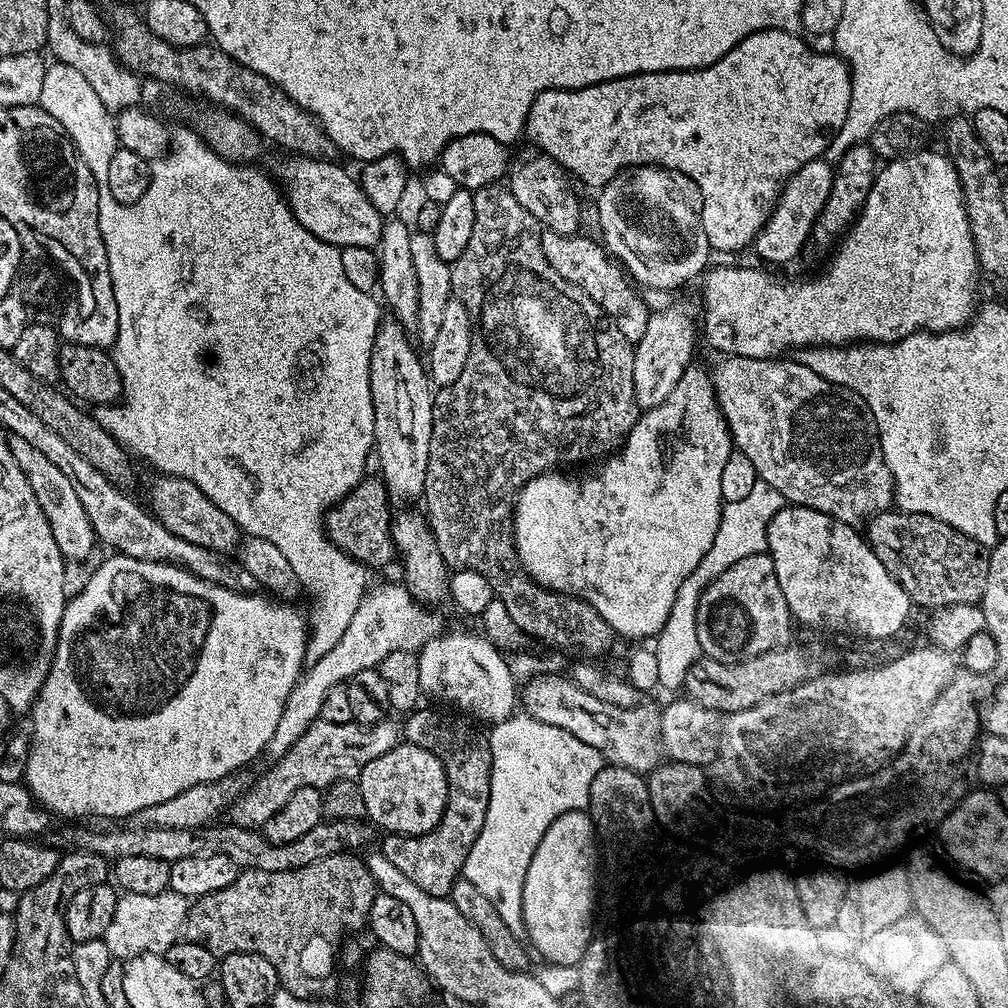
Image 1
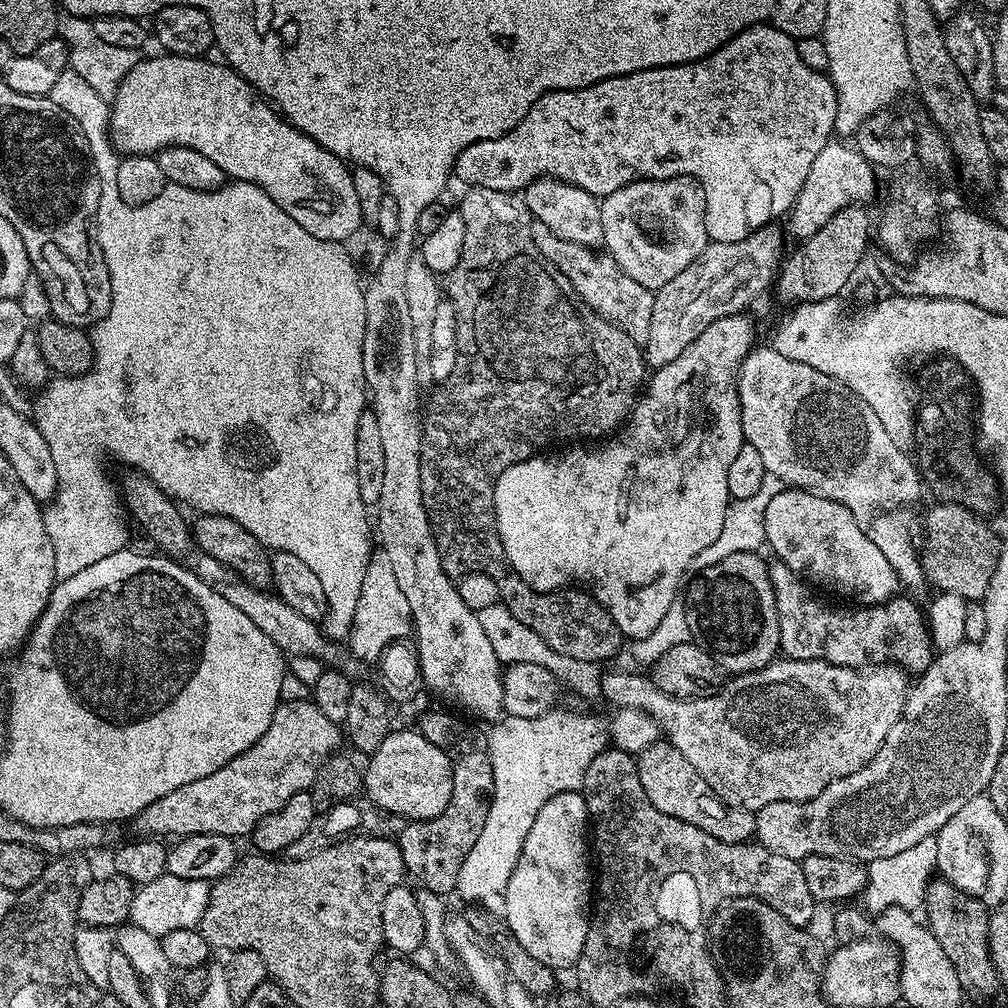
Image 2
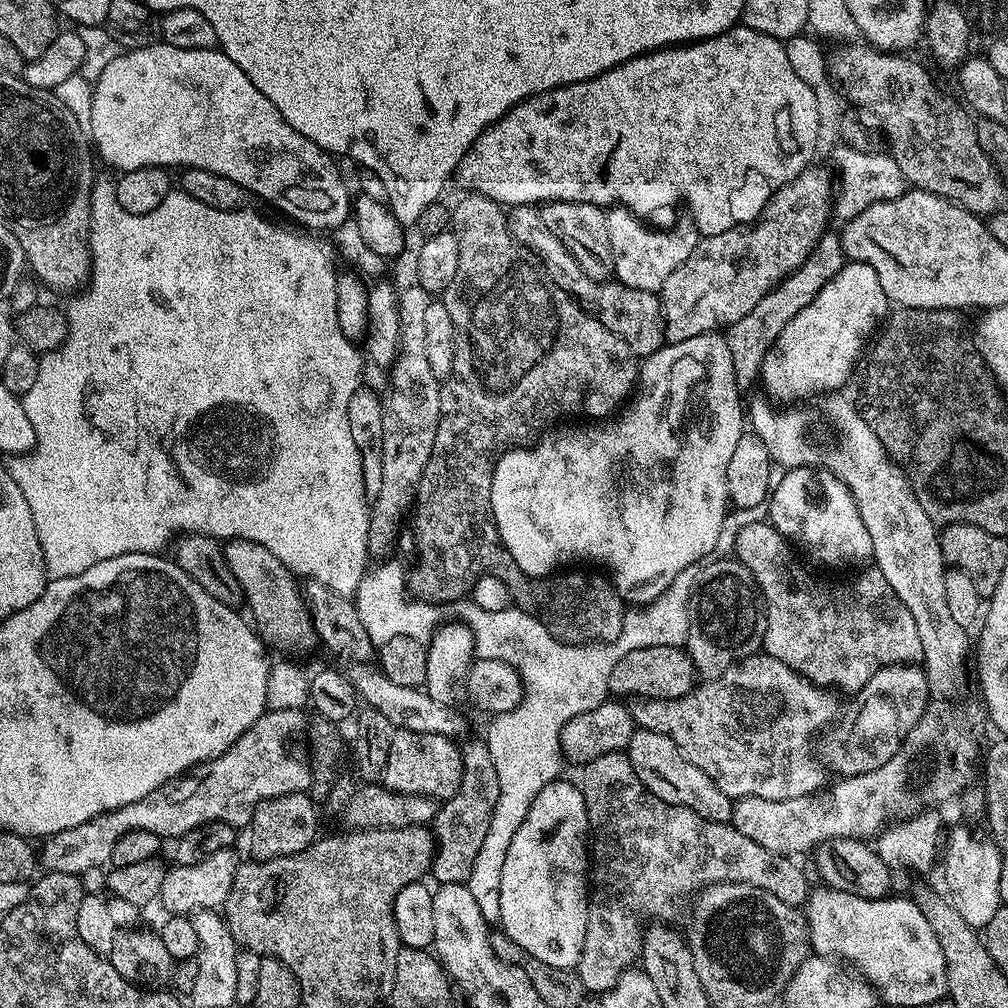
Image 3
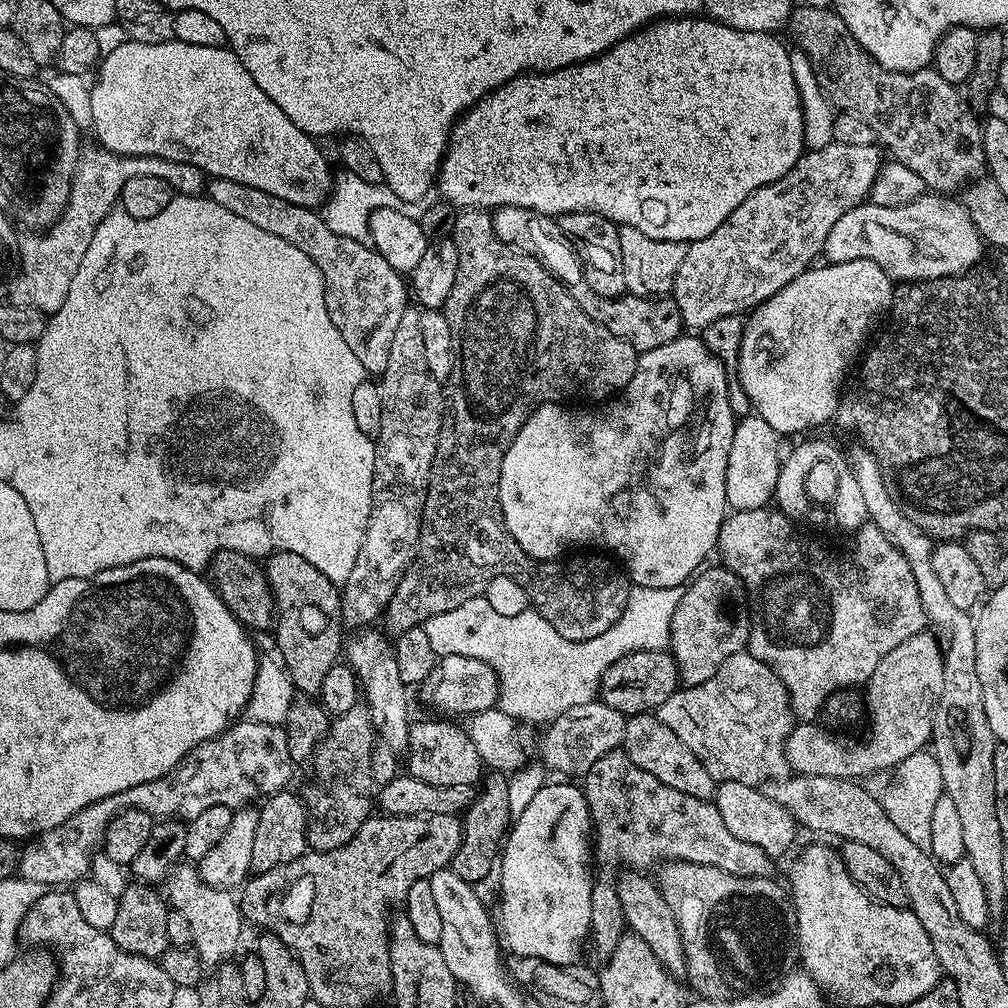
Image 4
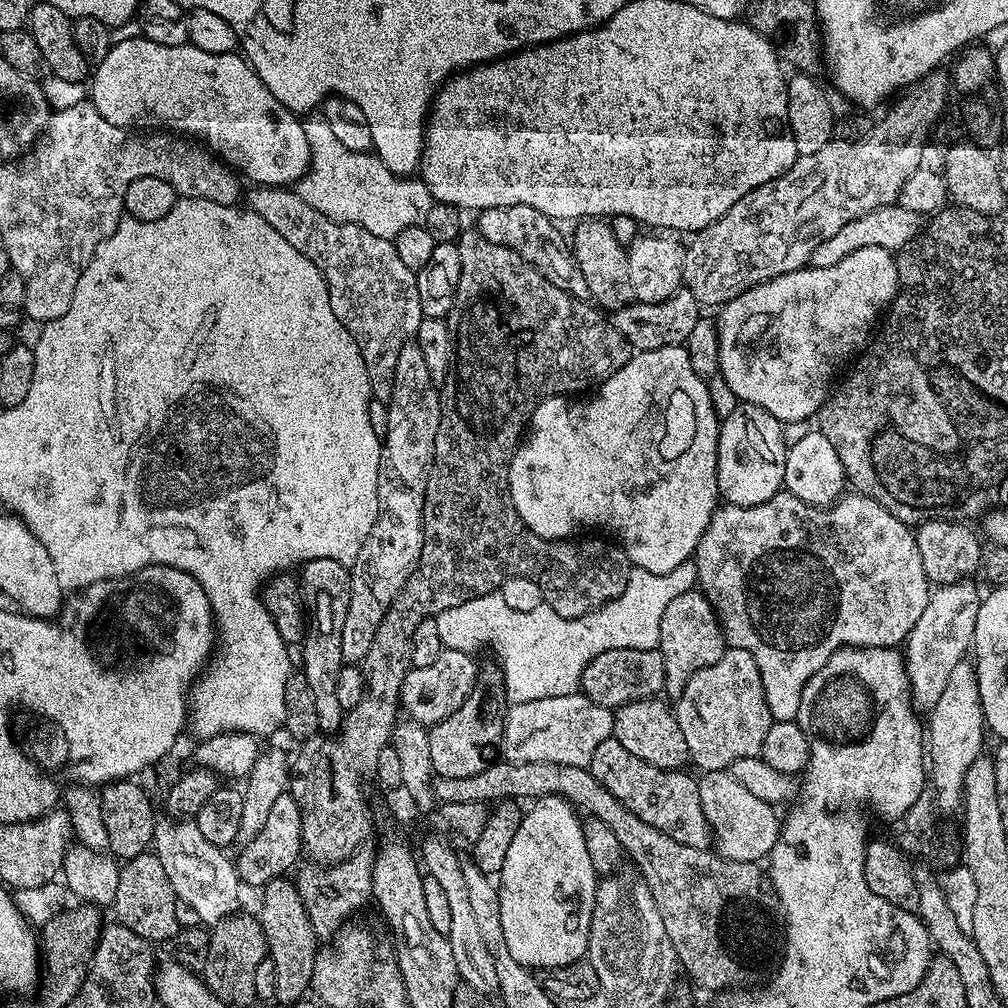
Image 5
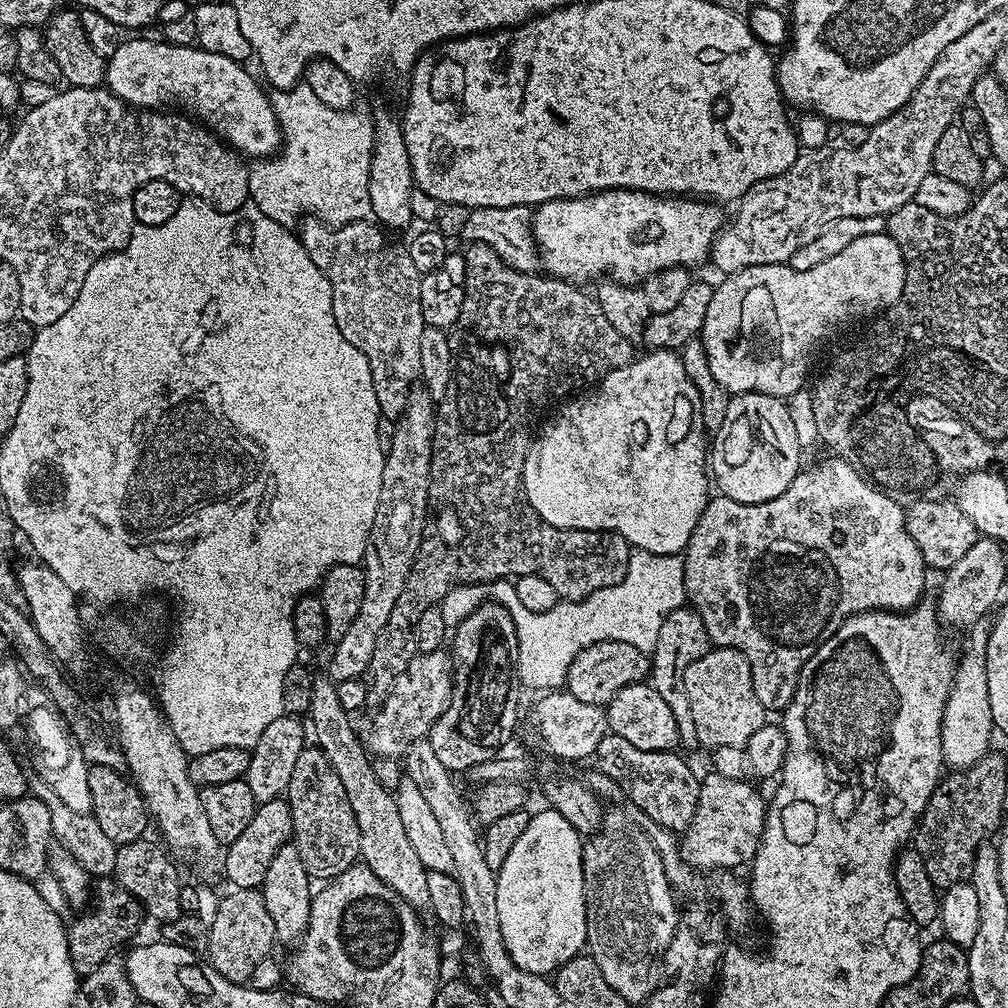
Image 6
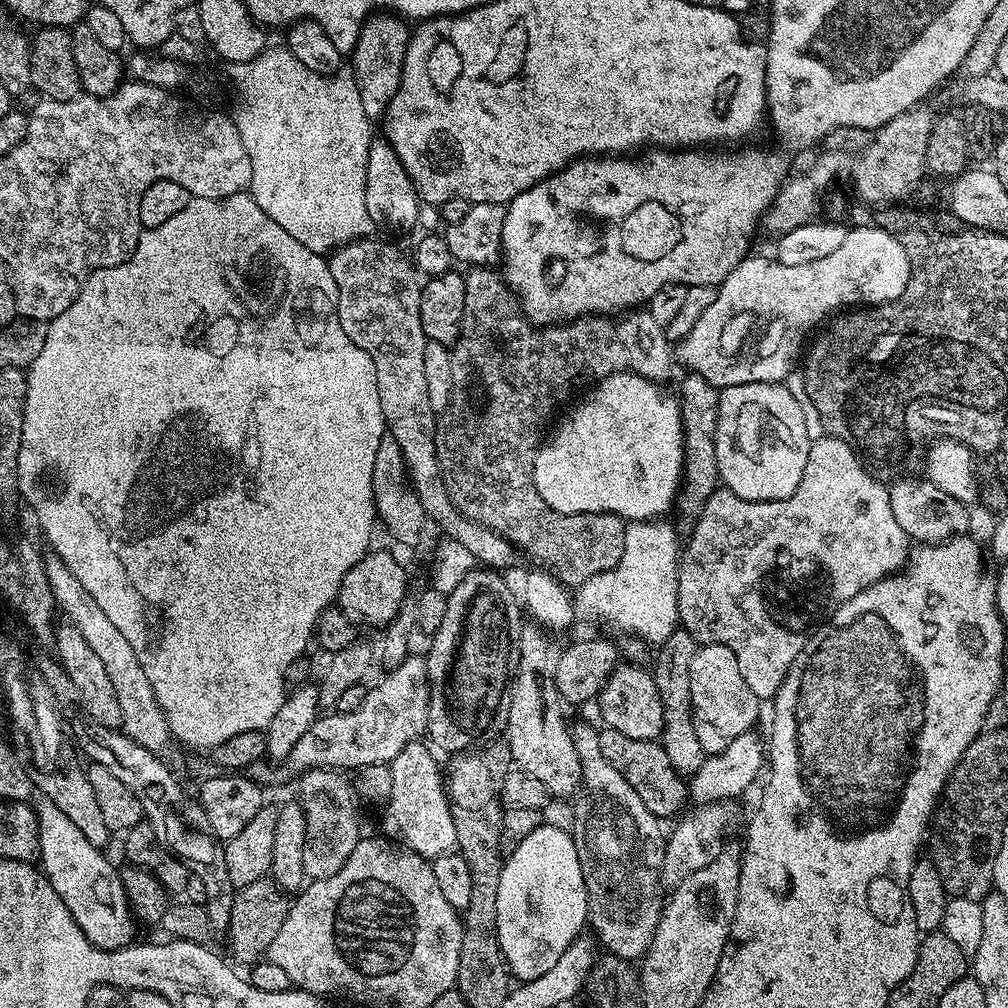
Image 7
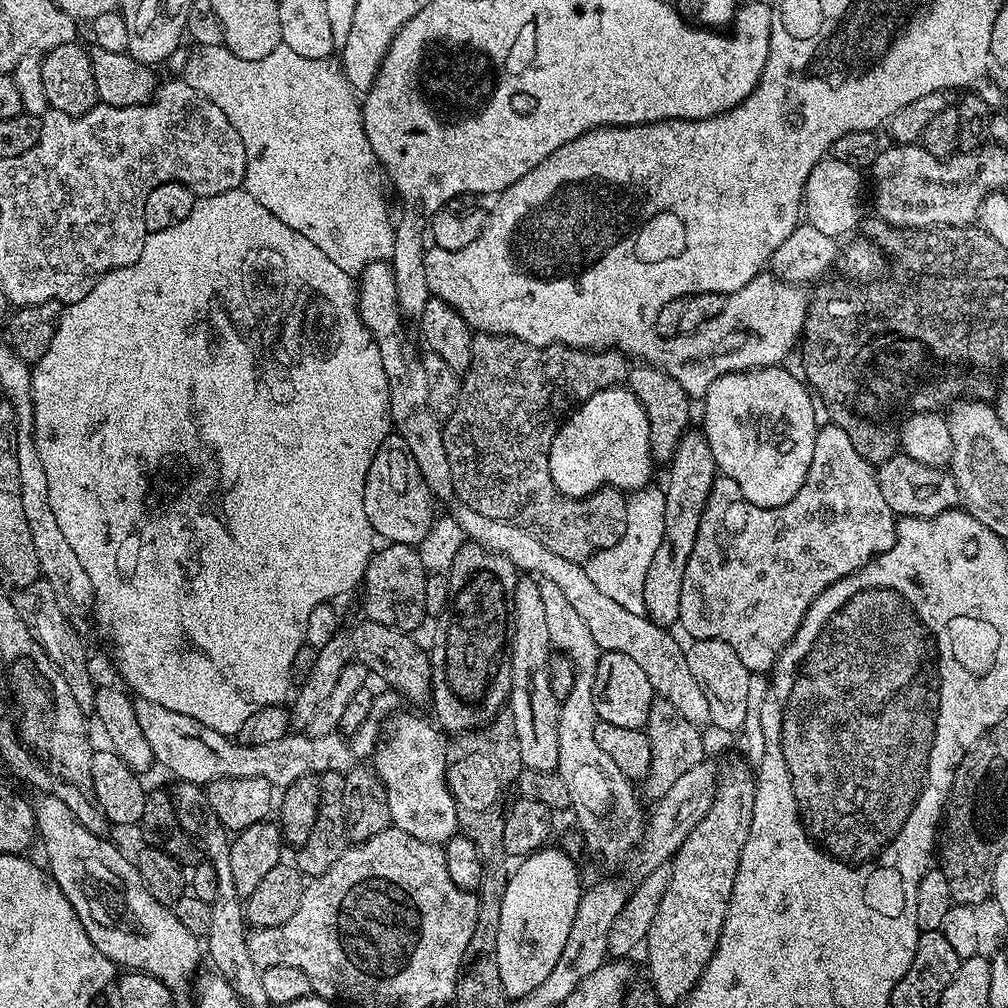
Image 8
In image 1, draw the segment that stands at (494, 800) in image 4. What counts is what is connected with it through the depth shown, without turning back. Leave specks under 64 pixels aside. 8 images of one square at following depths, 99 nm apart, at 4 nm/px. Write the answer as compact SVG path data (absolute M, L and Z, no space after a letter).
M417 707L407 713L402 720L402 736L414 746L422 746L422 750L430 750L442 762L448 779L448 797L442 818L434 830L421 836L385 835L384 841L378 844L379 851L385 858L414 886L424 890L431 896L447 897L452 891L454 882L461 879L464 863L470 854L470 846L474 846L474 838L482 834L482 822L486 822L486 806L491 802L490 774L492 773L492 755L488 745L488 736L479 736L471 723L447 716L439 707Z

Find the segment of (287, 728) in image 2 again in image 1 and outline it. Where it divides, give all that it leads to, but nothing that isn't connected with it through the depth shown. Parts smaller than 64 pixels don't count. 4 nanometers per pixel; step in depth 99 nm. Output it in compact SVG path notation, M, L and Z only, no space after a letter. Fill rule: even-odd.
M391 718L378 721L377 724L339 724L319 719L311 724L302 735L285 750L284 755L275 761L273 768L268 768L264 776L249 783L231 805L231 823L243 828L263 829L266 818L271 818L290 794L302 786L314 786L325 789L335 780L347 780L359 777L366 762L374 762L374 758L382 758L386 750L401 743L402 728ZM236 804L236 805L235 805Z

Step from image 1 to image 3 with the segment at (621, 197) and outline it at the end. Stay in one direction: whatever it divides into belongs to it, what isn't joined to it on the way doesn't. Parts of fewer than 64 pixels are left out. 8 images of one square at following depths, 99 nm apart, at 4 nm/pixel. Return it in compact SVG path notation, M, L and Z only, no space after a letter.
M623 206L609 207L607 213L610 246L614 250L615 279L638 290L659 293L666 278L670 278L670 274L674 274L674 270L678 270L690 254L694 254L696 245L702 239L700 231L688 218L681 219L667 230L661 230L649 226L635 212Z

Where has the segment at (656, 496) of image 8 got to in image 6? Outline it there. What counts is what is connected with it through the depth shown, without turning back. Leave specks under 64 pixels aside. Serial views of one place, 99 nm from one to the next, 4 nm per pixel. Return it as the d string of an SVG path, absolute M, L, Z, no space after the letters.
M633 551L628 558L626 578L620 584L606 586L584 600L558 602L550 610L535 612L526 610L522 602L518 602L515 583L511 579L498 580L487 585L491 599L504 605L512 616L518 638L518 654L516 655L516 675L519 683L528 688L544 688L540 690L556 690L568 679L570 662L586 646L594 646L594 642L630 642L630 646L638 646L638 650L652 653L658 642L658 630L662 630L662 622L666 622L666 614L675 608L683 608L686 604L684 594L684 558L683 555L659 556L656 553Z

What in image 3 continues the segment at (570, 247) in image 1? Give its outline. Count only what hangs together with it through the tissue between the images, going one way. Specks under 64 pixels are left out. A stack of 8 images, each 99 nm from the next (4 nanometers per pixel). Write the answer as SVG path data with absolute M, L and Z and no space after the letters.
M517 204L508 212L508 228L512 231L512 239L524 244L534 255L539 256L548 273L569 292L577 302L602 326L606 326L614 334L618 334L632 347L637 358L654 356L658 349L666 343L664 331L664 308L660 304L657 293L631 288L611 279L595 280L590 278L578 266L574 254L560 240L551 224L542 222L540 209L535 204Z

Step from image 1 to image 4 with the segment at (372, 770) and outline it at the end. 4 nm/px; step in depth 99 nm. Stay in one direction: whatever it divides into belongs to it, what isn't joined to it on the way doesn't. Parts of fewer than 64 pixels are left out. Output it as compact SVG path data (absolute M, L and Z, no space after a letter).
M445 719L424 720L413 723L408 735L407 775L418 778L422 782L430 782L430 786L472 786L480 776L482 761L474 742L470 742L467 731L456 724L446 724Z

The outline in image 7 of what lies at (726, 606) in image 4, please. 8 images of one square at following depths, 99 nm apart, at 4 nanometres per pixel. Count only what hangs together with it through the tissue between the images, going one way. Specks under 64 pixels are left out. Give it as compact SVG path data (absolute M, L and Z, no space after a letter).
M682 627L666 638L666 642L659 645L656 668L651 669L654 682L660 691L660 701L664 711L664 730L662 743L666 750L666 758L670 758L670 766L685 778L690 778L700 769L706 759L702 745L698 742L696 729L697 717L694 715L692 695L690 694L690 670L688 663L694 658L698 645L696 639Z

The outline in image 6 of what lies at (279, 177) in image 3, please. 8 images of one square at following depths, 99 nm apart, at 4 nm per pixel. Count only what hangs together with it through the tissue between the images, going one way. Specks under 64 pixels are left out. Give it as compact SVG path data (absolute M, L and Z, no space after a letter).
M157 38L125 39L118 50L107 57L106 63L108 91L134 108L183 110L245 157L268 158L281 147L280 123L272 109L269 93L260 89L261 81L256 81L239 60L208 52L199 46L174 46Z

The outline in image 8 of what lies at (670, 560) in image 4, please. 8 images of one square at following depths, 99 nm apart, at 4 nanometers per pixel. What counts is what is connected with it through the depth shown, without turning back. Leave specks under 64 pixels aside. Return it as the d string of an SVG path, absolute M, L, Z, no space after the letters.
M632 392L628 396L628 412L608 412L606 408L592 408L598 400L602 398L594 394L575 409L552 439L548 451L550 478L564 496L579 498L606 487L631 494L637 488L649 487L654 461L650 450L650 422L646 410L642 410L642 402Z

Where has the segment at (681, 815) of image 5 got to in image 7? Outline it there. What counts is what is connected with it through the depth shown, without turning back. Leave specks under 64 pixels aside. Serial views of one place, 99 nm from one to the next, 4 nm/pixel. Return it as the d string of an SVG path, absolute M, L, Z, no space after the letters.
M607 726L601 727L599 733L602 754L610 762L610 766L614 766L614 770L618 770L618 774L622 774L622 778L626 778L630 786L634 786L646 810L650 810L655 816L667 818L683 806L684 800L686 804L689 794L685 777L676 772L674 766L670 766L670 758L666 758L663 743L626 738L626 734L618 734L618 730Z

